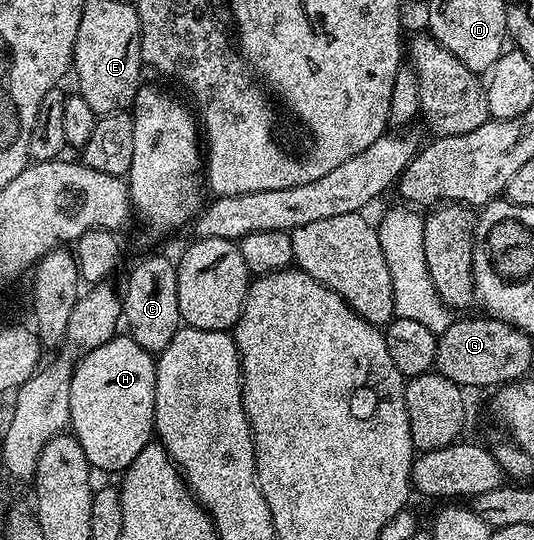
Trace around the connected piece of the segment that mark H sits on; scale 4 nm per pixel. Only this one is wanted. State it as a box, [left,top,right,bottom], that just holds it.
[70,335,156,474]

